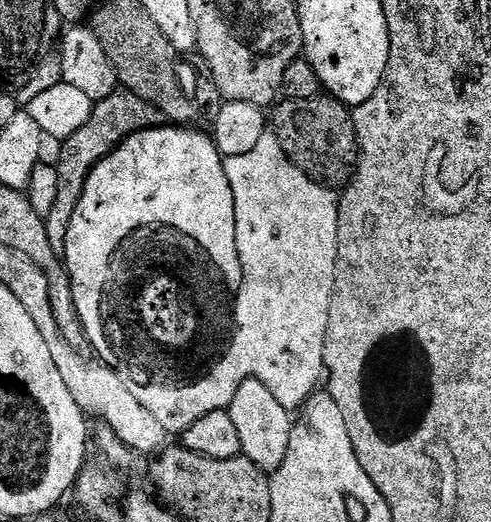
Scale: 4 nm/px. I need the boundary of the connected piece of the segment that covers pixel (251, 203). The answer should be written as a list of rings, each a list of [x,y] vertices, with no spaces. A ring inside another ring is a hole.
[[[260,152],[255,156],[247,154],[246,156],[224,158],[226,176],[230,180],[232,195],[234,196],[236,243],[238,244],[236,266],[241,266],[242,268],[241,278],[236,278],[236,283],[239,285],[236,290],[232,290],[232,302],[228,302],[228,334],[239,333],[239,338],[236,338],[236,345],[232,347],[232,354],[228,355],[228,352],[230,352],[230,350],[226,350],[228,348],[228,338],[224,338],[224,354],[216,354],[216,362],[212,362],[212,370],[208,370],[208,374],[204,374],[204,378],[200,378],[200,386],[192,386],[188,390],[165,392],[147,389],[142,399],[144,407],[150,412],[150,416],[154,416],[154,420],[158,420],[158,424],[162,424],[162,428],[166,428],[166,432],[170,436],[184,435],[190,428],[190,424],[202,420],[202,416],[206,416],[210,412],[227,410],[231,406],[241,383],[245,382],[247,378],[257,378],[270,390],[274,400],[278,400],[278,404],[282,404],[282,408],[286,408],[289,412],[296,412],[296,409],[315,392],[316,385],[319,382],[321,385],[322,379],[326,374],[324,368],[324,337],[326,336],[326,324],[328,323],[328,313],[332,303],[332,290],[336,287],[336,244],[338,242],[338,216],[340,215],[338,198],[329,187],[315,182],[309,174],[297,168],[288,158],[283,156],[271,158],[270,155],[264,153]],[[239,362],[241,368],[245,371],[240,371],[238,376],[228,377],[230,366]]]

